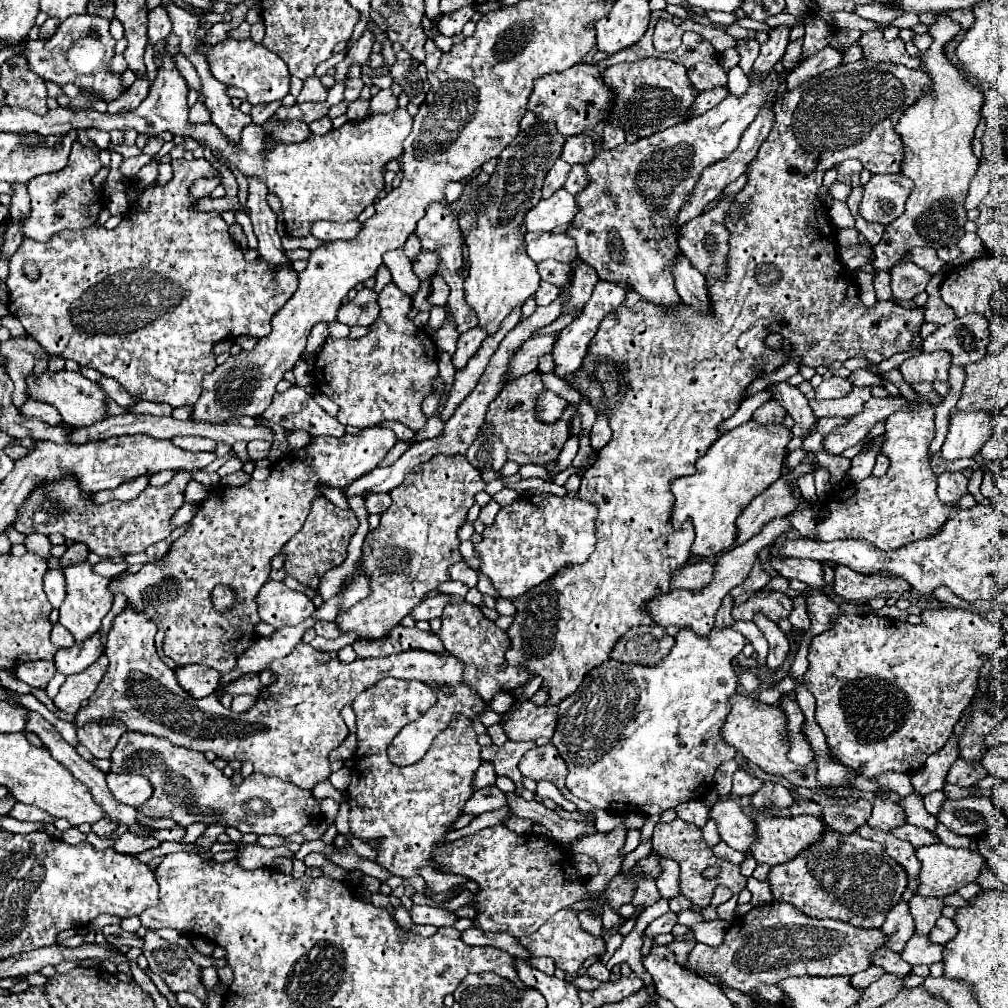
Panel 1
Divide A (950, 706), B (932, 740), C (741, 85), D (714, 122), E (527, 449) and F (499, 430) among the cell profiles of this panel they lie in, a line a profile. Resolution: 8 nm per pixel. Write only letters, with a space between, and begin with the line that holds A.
A B
C
D
E F

